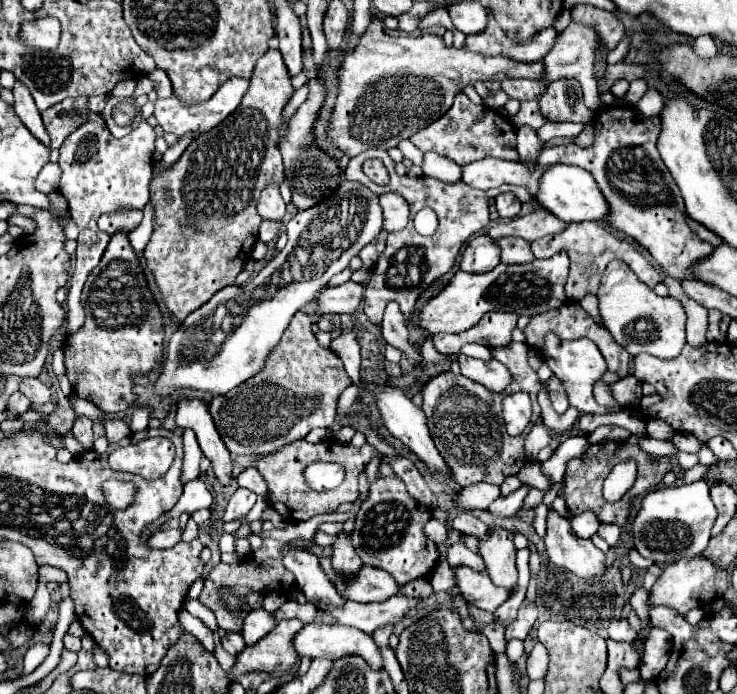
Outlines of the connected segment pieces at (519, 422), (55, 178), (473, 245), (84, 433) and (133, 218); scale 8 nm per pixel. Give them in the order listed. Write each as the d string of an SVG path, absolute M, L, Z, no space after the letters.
M525 392L509 394L503 400L503 418L505 418L507 432L511 436L521 434L529 420L529 396Z
M45 164L43 166L43 170L39 172L39 176L37 176L37 180L35 180L35 188L39 190L39 192L45 192L45 194L49 194L49 192L55 192L57 190L57 182L59 182L59 166L57 164Z
M479 234L465 246L459 266L465 272L481 274L481 272L493 270L499 262L501 260L499 260L497 242L493 238L489 238L487 234Z
M75 414L75 424L73 424L73 436L85 444L85 448L89 450L91 444L93 444L93 432L91 432L91 426L93 422L85 416L79 416Z
M125 208L125 210L119 210L119 212L103 214L97 223L99 229L113 234L115 230L133 230L141 220L143 220L143 212L141 210L129 208L129 212L127 212L127 208Z

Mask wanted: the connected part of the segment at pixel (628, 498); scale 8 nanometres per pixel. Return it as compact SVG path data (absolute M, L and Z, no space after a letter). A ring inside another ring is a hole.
M631 436L629 440L625 442L599 442L599 444L593 444L589 446L589 450L581 456L581 458L575 458L569 462L567 466L567 472L565 472L565 486L561 490L561 496L565 498L569 510L577 516L581 514L583 510L593 510L597 514L597 518L603 522L603 524L617 524L617 526L626 526L628 518L630 517L633 496L637 494L643 494L651 488L657 488L665 476L665 472L671 470L671 462L669 458L663 458L661 460L661 466L657 466L657 470L649 470L649 454L641 452L639 446L637 446L637 436ZM627 458L633 458L637 462L637 478L633 488L619 500L619 502L607 502L601 494L601 486L603 486L603 480L607 478L607 474L613 470L613 466L617 466L619 462L627 460Z

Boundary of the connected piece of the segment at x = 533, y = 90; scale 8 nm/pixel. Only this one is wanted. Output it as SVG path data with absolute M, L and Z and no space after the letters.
M505 80L501 88L515 100L531 100L545 90L543 86L537 86L537 80Z

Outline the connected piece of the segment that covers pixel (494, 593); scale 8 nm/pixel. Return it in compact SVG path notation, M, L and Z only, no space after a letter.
M467 566L453 568L453 572L455 586L459 588L461 596L481 610L495 612L509 598L509 592L505 588L495 586L485 572L475 572Z

